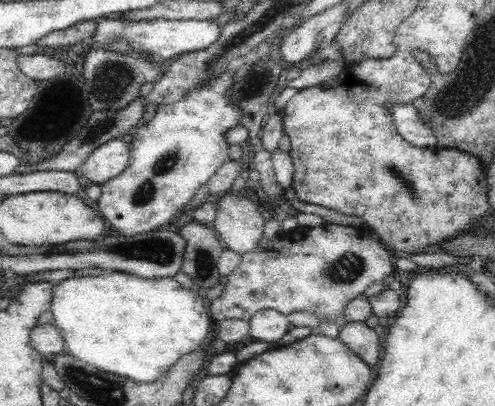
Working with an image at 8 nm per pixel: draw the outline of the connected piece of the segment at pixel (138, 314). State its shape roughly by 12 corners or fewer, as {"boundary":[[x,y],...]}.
{"boundary":[[173,277],[54,283],[66,353],[140,383],[198,350],[202,297]]}

